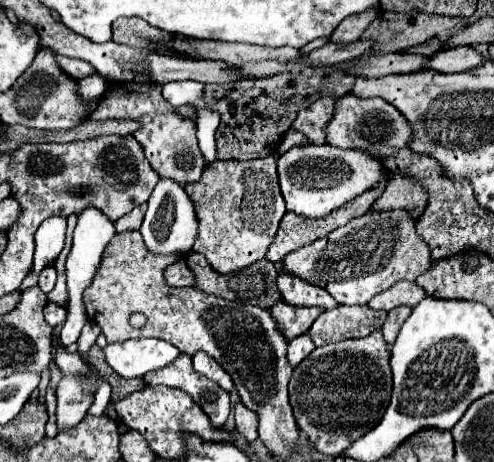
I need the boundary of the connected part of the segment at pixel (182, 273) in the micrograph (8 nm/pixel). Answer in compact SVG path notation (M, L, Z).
M179 259L177 263L169 265L165 269L165 281L167 285L175 285L175 287L183 287L183 285L193 285L195 283L195 275L193 271L187 267L185 259Z

